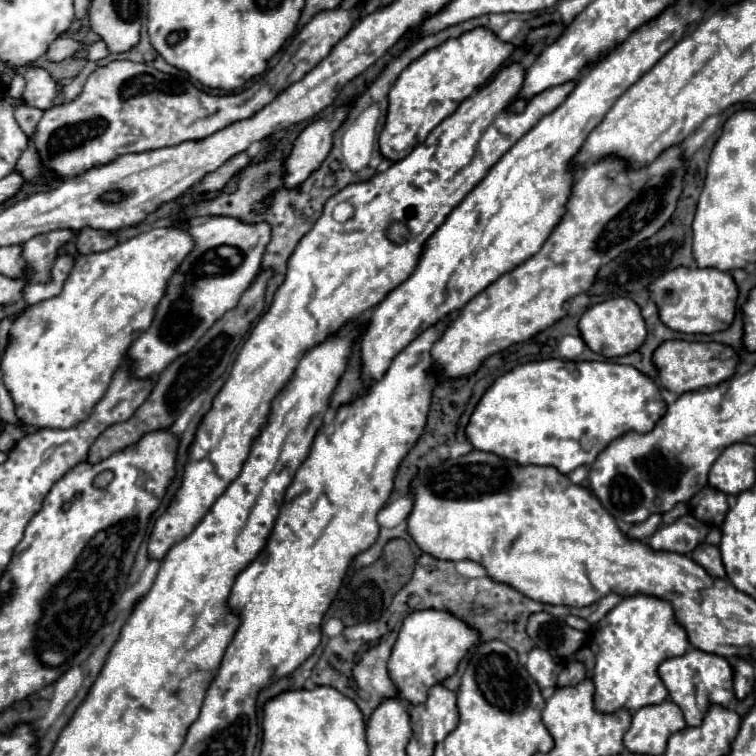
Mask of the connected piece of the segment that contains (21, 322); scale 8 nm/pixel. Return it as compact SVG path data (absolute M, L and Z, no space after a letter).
M173 222L169 226L151 228L105 252L75 254L73 268L61 294L29 306L11 326L9 334L13 340L7 346L7 358L3 354L1 370L5 388L13 398L17 418L37 428L65 428L87 418L89 410L93 410L105 394L113 372L125 360L133 340L151 326L155 310L165 296L167 282L193 248L193 236L179 222Z

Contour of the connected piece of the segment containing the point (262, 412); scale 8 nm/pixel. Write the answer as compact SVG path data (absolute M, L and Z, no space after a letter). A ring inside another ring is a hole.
M513 62L505 66L487 86L461 102L455 114L433 128L429 138L407 158L391 164L389 170L367 182L345 186L327 200L317 226L301 238L293 258L289 258L283 286L243 344L225 386L213 398L213 406L195 434L183 484L167 512L157 518L149 538L149 558L161 560L175 542L197 526L209 506L223 494L225 486L237 478L245 458L249 458L255 438L267 424L271 402L295 374L301 356L323 342L327 334L339 332L345 324L377 306L393 288L403 284L417 268L425 242L439 230L453 208L457 208L487 176L489 168L545 114L553 112L577 84L569 80L551 86L527 100L523 112L513 112L511 106L521 98L523 80L523 64ZM343 200L355 206L355 216L339 224L333 220L331 210ZM393 222L403 222L409 228L409 238L403 244L395 244L387 238Z

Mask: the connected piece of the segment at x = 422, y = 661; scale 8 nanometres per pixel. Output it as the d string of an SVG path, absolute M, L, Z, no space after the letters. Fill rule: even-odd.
M415 610L411 612L399 630L397 642L389 658L389 676L393 678L399 694L411 704L421 704L427 698L427 690L435 684L443 684L449 676L455 674L459 662L467 650L479 640L479 632L469 628L455 614L445 610Z

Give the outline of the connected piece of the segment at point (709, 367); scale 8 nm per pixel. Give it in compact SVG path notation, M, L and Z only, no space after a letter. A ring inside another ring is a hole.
M667 340L663 342L655 354L653 364L659 372L659 386L681 396L685 392L693 392L699 388L715 386L727 380L737 366L737 354L729 346L721 346L717 342L687 342L687 340Z

